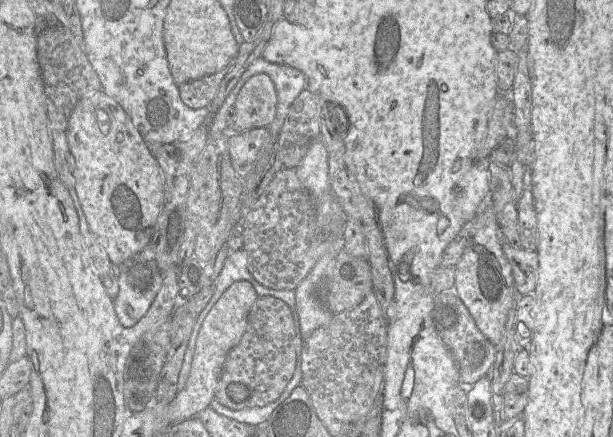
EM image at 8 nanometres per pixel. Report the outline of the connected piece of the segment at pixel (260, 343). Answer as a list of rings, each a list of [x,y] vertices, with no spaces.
[[[259,296],[248,314],[246,331],[226,357],[215,399],[233,410],[263,407],[275,401],[295,371],[295,338],[295,324],[288,305],[273,296]]]

